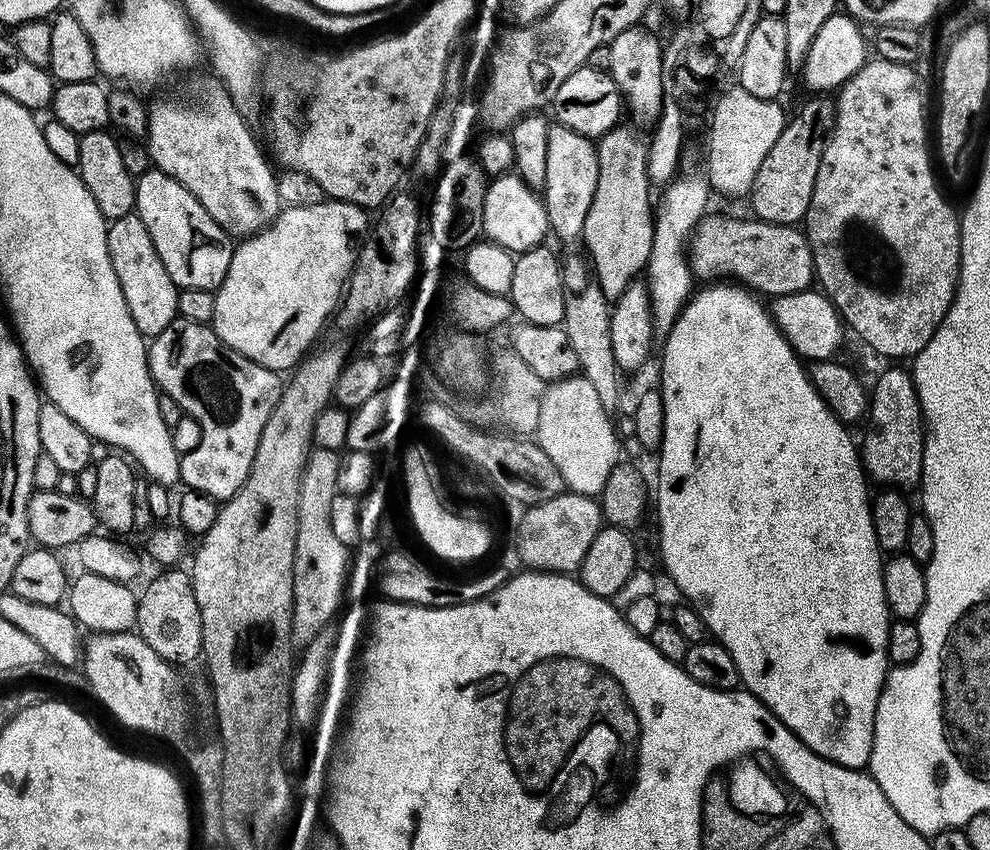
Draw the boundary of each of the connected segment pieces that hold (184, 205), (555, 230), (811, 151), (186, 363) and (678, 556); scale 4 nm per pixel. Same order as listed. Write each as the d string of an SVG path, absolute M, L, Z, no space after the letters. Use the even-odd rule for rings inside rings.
M155 168L141 176L139 173L134 212L145 223L154 241L155 252L179 289L215 289L220 286L232 257L231 237L180 182Z
M553 123L546 138L546 182L542 189L553 237L556 235L564 244L572 244L575 240L577 243L583 237L586 213L590 211L590 202L594 202L594 190L598 190L598 154L594 140L566 125Z
M816 94L796 112L796 117L784 125L778 142L770 149L770 154L758 166L750 193L751 215L758 220L775 224L799 225L808 213L810 198L814 198L814 182L818 178L818 166L822 166L824 147L832 127L836 125L836 101L831 95Z
M179 318L172 320L162 334L151 337L147 349L148 369L157 389L163 395L174 398L174 402L178 402L187 415L198 421L202 430L198 446L181 455L180 478L183 487L206 494L217 502L234 498L250 474L250 466L258 450L258 438L262 438L262 426L266 426L266 418L270 418L270 410L274 410L280 397L281 373L255 364L233 348L226 347L218 338L215 328Z
M716 282L701 288L704 289L701 292L699 289L689 299L674 326L663 337L664 357L660 360L658 391L664 399L666 422L658 449L661 474L654 491L654 516L656 512L660 522L660 560L669 578L676 583L677 590L684 595L683 599L691 602L702 622L706 622L711 639L730 650L730 658L734 658L734 666L738 666L741 685L757 696L807 748L814 750L814 754L838 766L867 769L874 746L876 707L890 671L890 613L886 590L882 586L885 557L874 534L869 481L857 441L852 441L848 433L851 431L820 397L812 385L805 361L796 355L788 339L781 334L771 311L759 295L732 282Z

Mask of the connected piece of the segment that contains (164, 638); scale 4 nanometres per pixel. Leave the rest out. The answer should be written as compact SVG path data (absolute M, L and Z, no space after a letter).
M160 570L156 577L145 586L139 589L136 602L136 635L142 637L146 646L154 650L167 664L181 666L180 664L192 664L201 659L202 656L202 614L198 610L198 598L194 598L194 586L192 577L187 571Z

